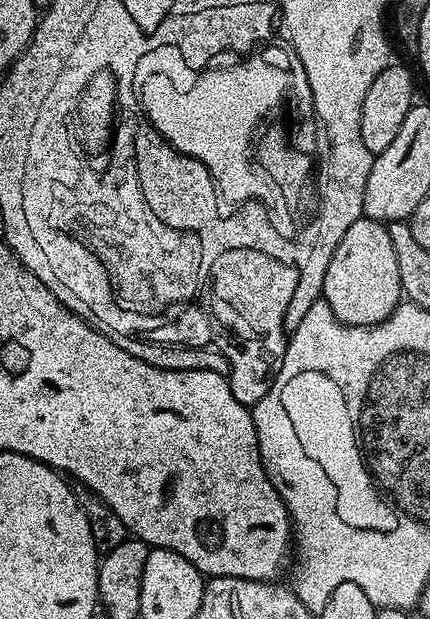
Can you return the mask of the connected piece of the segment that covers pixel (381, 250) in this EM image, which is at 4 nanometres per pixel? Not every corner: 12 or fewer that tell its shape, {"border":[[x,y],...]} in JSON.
{"border":[[384,224],[349,225],[321,297],[350,327],[372,327],[404,294]]}

